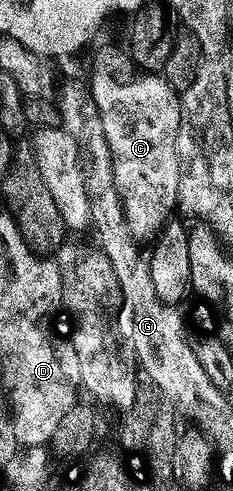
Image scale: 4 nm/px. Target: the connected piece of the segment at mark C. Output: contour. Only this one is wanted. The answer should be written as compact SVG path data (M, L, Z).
M103 52L96 58L91 72L89 96L99 111L105 142L109 142L113 158L113 182L123 203L125 218L131 233L137 238L144 238L147 235L150 237L162 225L165 215L170 213L171 207L176 207L179 199L179 163L175 139L179 129L180 93L170 88L162 75L140 74L130 59L120 52Z

